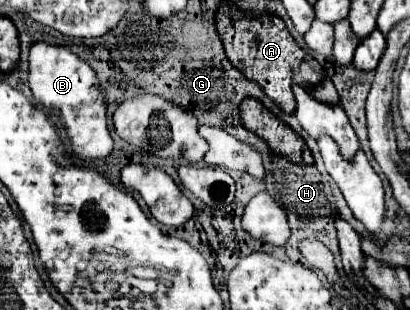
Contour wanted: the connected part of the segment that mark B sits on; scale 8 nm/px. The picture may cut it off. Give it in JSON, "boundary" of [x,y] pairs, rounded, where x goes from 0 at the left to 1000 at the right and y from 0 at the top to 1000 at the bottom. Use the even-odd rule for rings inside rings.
{"boundary":[[[83,135],[73,148],[68,200],[68,265],[83,316],[98,323],[112,348],[132,348],[146,368],[161,426],[176,445],[185,503],[200,516],[259,510],[273,484],[273,439],[259,406],[259,329],[244,297],[234,232],[166,155],[127,148],[112,135]]]}

